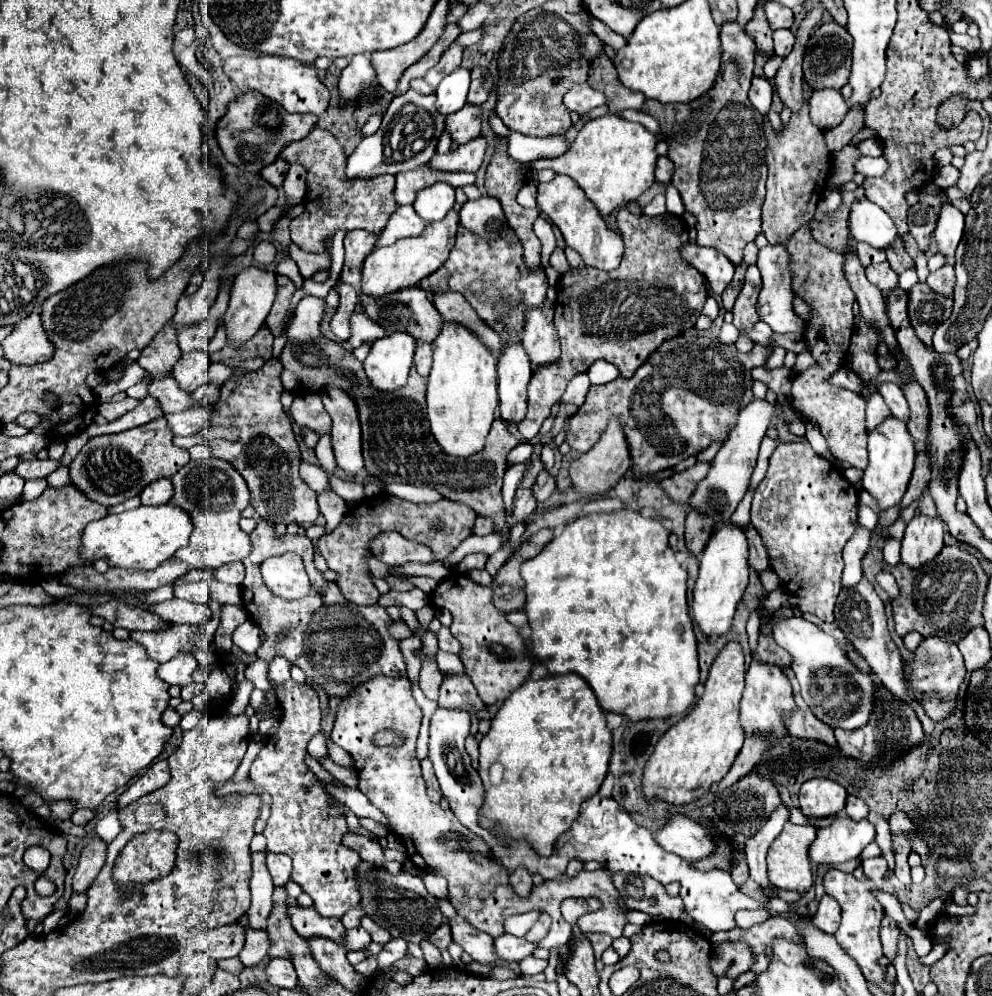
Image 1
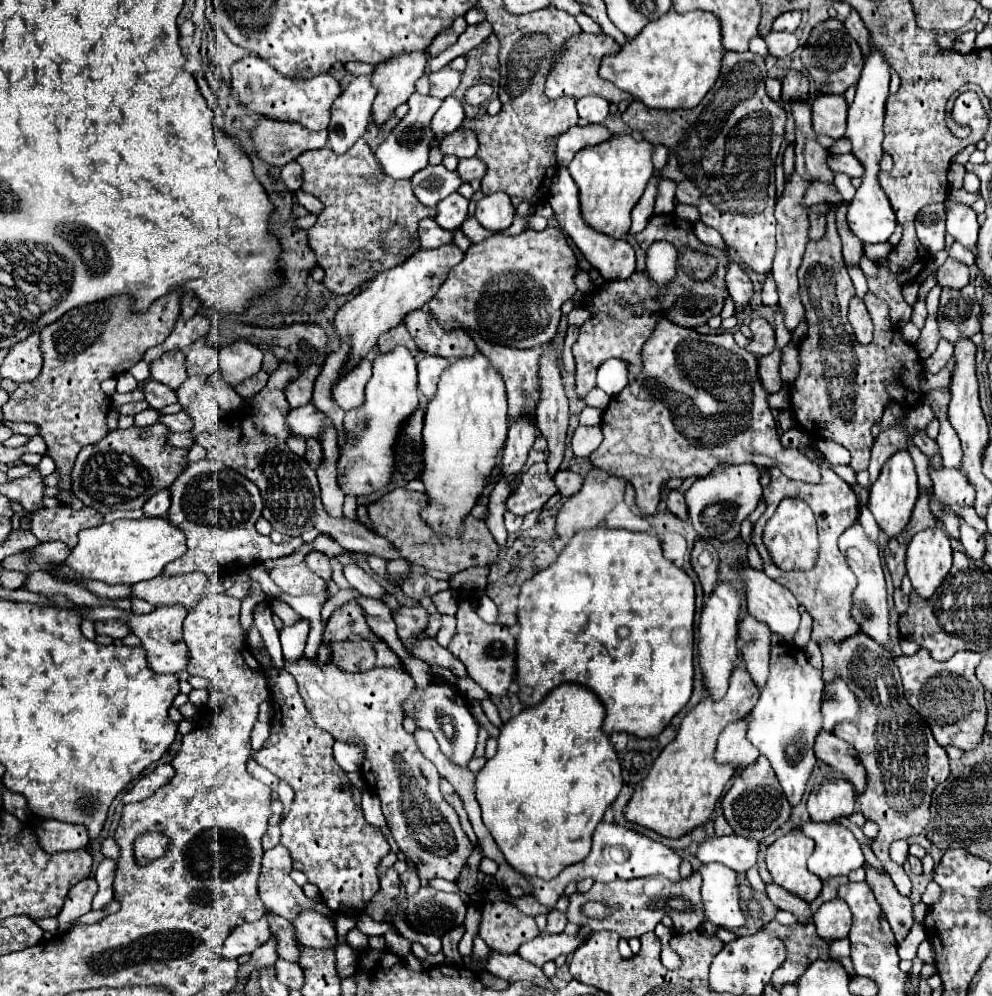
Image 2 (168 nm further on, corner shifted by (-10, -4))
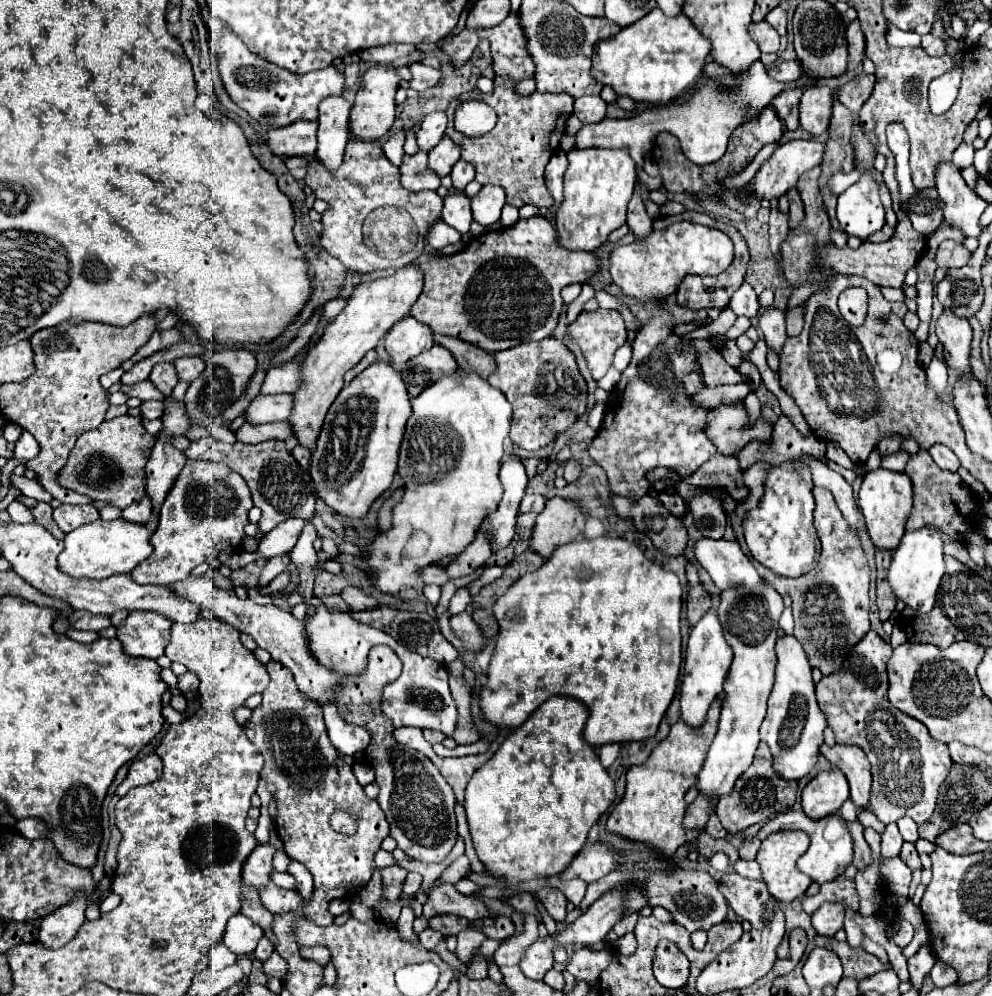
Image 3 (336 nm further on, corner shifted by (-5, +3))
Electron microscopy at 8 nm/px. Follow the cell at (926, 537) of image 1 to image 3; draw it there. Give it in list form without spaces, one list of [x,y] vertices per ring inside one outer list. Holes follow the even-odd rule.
[[[922,527],[912,533],[904,533],[900,545],[892,553],[892,563],[888,569],[888,583],[896,599],[912,607],[918,613],[930,613],[936,603],[936,593],[944,575],[944,553],[942,553],[942,533],[936,527]]]

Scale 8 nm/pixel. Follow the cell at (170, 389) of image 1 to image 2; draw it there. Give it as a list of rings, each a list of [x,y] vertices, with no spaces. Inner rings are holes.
[[[147,380],[143,384],[143,392],[145,392],[145,400],[155,410],[161,410],[161,408],[165,408],[169,404],[177,404],[175,390],[169,390],[165,384],[159,384],[155,380]]]

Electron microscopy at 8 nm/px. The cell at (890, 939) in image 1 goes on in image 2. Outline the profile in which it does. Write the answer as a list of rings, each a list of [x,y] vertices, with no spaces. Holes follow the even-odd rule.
[[[865,864],[865,872],[867,872],[867,884],[871,886],[877,902],[881,904],[881,908],[891,924],[891,930],[895,934],[895,940],[903,942],[903,938],[909,934],[909,930],[913,926],[911,900],[897,892],[897,888],[895,888],[895,884],[891,884],[889,876],[873,870],[867,864]]]

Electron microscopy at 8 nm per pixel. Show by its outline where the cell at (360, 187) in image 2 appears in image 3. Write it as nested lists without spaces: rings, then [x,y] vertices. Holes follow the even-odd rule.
[[[350,139],[346,145],[344,161],[334,175],[328,173],[318,163],[318,159],[314,159],[308,165],[308,175],[304,181],[318,199],[324,199],[330,203],[330,209],[322,215],[322,225],[324,225],[324,235],[320,239],[322,247],[330,255],[340,259],[350,271],[358,271],[358,273],[372,273],[372,271],[386,271],[386,269],[396,271],[412,263],[422,253],[430,225],[434,225],[434,221],[440,221],[440,215],[442,215],[444,199],[438,197],[434,191],[420,191],[420,193],[406,191],[400,185],[398,167],[386,159],[386,155],[382,153],[382,147],[378,147],[376,143]],[[378,205],[398,205],[398,207],[406,205],[406,211],[414,217],[420,231],[418,249],[414,249],[414,253],[406,253],[406,257],[382,257],[378,253],[370,253],[370,249],[362,245],[362,221],[366,219],[366,213],[368,215],[370,209],[378,209]]]

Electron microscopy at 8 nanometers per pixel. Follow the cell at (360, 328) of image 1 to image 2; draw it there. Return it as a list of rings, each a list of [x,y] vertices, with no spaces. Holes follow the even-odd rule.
[[[399,324],[399,326],[395,326],[395,328],[391,328],[391,330],[387,330],[379,340],[377,340],[377,348],[379,348],[379,352],[383,354],[383,352],[389,352],[391,348],[395,348],[395,346],[407,346],[411,352],[419,352],[417,350],[417,346],[415,346],[415,342],[413,342],[413,338],[411,338],[411,334],[407,332],[407,328],[403,326],[403,324]]]

